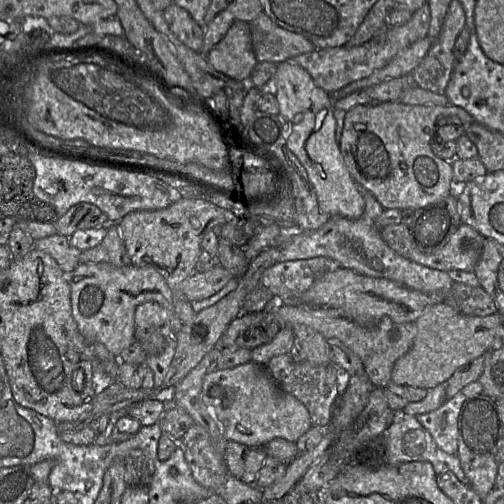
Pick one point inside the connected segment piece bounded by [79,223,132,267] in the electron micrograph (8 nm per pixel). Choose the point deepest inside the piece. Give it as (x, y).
(111, 249)

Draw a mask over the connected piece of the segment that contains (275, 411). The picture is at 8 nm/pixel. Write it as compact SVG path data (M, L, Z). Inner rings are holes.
M253 361L207 374L201 396L222 436L249 448L264 446L275 438L296 442L312 427L306 406L279 387L265 365Z

